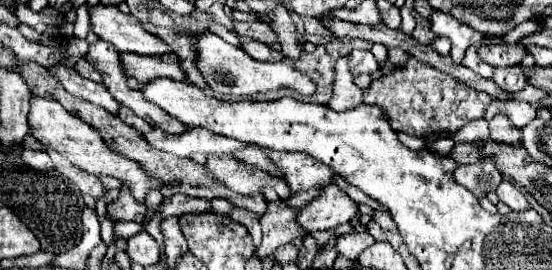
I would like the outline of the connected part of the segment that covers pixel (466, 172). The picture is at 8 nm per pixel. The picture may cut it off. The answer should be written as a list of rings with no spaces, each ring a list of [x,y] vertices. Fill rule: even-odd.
[[[487,158],[479,160],[475,164],[469,164],[469,166],[455,168],[453,178],[457,184],[471,190],[477,198],[485,196],[487,192],[493,192],[499,186],[499,182],[503,180],[499,170]]]

